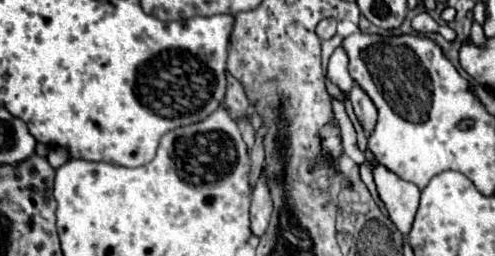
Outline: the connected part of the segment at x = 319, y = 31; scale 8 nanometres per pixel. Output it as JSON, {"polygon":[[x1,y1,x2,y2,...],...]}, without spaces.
{"polygon":[[322,19,316,27,316,35,320,39,330,39,336,33,336,19]]}

